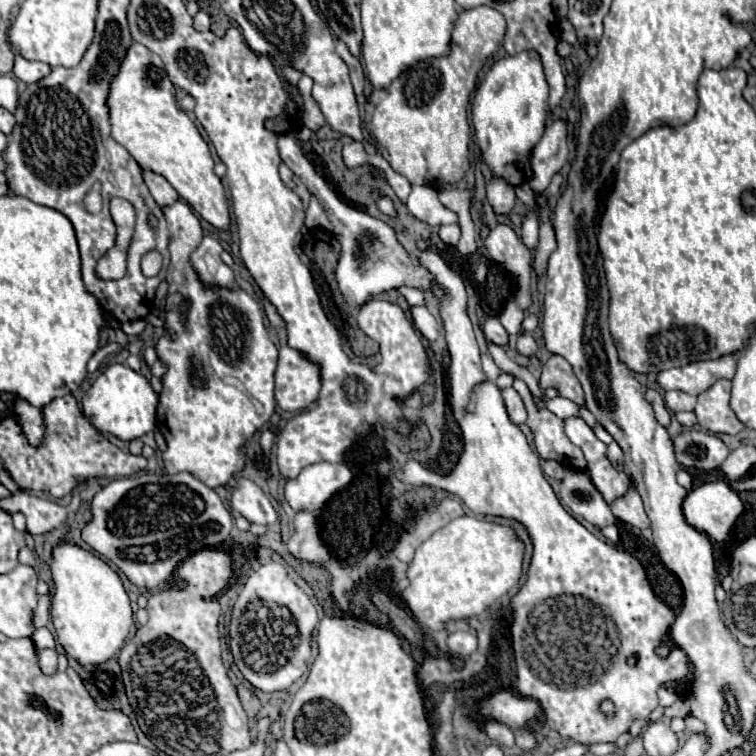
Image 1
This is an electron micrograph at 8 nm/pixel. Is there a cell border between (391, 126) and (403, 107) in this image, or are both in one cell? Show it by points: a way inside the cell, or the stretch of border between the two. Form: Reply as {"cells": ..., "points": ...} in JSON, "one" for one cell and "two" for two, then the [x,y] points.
{"cells":"one","points":[[405,121]]}

